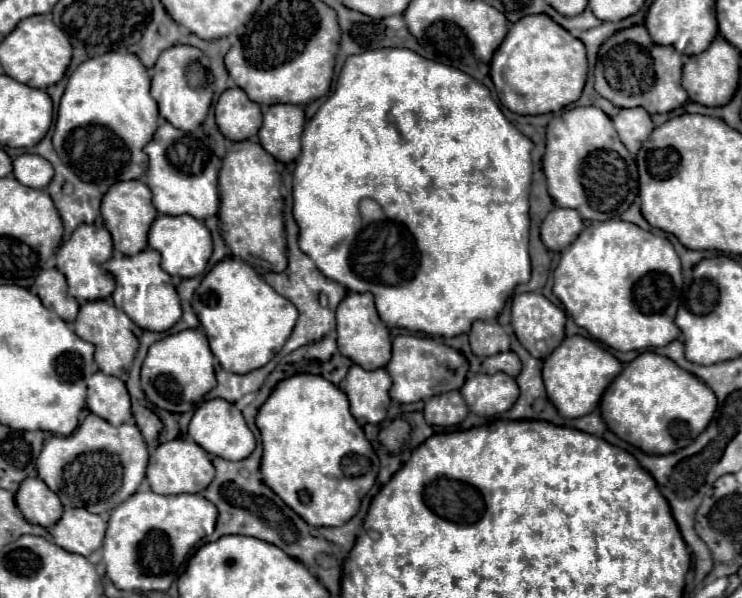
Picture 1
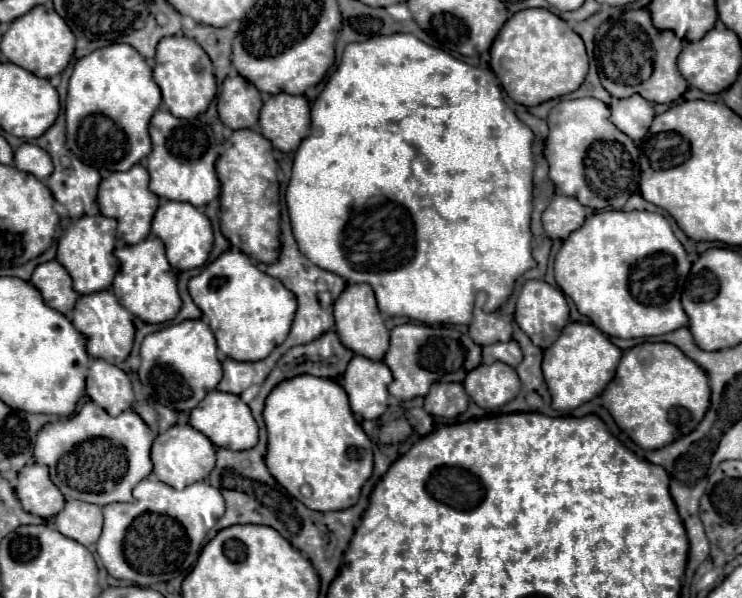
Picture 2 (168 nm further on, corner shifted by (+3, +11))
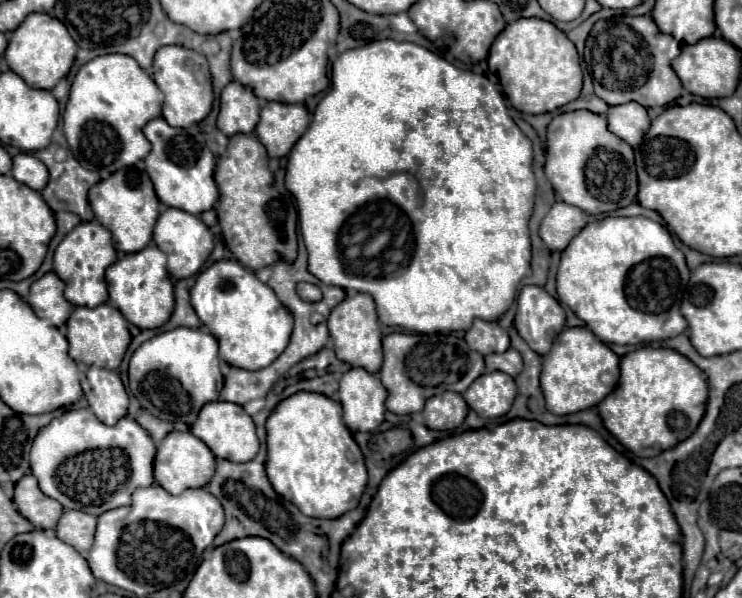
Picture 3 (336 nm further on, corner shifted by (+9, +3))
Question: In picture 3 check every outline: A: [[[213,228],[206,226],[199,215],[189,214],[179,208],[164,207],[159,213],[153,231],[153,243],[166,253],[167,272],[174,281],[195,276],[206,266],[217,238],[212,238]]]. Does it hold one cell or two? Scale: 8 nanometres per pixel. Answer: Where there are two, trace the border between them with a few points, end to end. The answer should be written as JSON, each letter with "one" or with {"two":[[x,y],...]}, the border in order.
{"A":"one"}

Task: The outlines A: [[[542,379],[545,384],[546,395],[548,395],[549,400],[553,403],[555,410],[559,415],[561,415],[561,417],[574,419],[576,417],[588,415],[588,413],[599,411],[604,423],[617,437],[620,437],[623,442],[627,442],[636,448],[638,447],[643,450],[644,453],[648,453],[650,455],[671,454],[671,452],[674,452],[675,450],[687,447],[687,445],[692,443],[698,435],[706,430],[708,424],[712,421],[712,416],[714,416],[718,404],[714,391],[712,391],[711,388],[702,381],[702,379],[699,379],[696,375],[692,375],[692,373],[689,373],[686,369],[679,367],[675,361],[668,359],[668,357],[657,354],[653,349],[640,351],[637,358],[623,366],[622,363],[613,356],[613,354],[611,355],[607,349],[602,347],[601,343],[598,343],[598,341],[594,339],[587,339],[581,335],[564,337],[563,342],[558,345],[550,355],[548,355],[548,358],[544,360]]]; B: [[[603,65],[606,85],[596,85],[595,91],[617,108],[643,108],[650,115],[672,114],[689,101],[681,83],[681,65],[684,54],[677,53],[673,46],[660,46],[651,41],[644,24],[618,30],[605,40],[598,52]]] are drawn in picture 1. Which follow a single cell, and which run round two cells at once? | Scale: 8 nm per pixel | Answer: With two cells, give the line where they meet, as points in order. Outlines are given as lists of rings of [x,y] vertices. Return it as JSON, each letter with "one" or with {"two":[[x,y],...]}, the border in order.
{"A":{"two":[[623,366],[601,395],[598,406],[599,410]]},"B":"one"}

